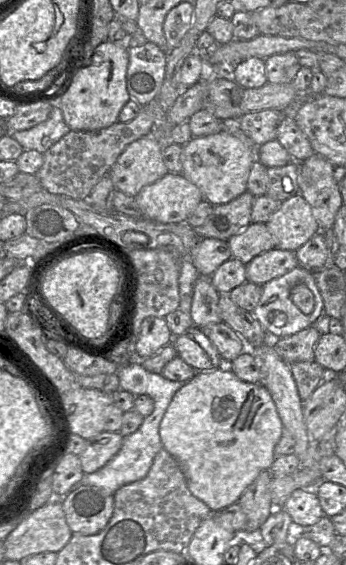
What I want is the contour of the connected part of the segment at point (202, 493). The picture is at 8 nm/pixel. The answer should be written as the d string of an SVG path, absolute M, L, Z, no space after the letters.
M225 364L213 371L196 372L195 375L175 393L159 426L159 435L162 446L178 462L188 489L197 499L204 502L211 512L218 512L234 503L237 503L245 489L265 470L270 467L275 459L274 449L279 439L284 434L281 419L276 410L276 406L268 390L260 383L247 383L240 380Z

